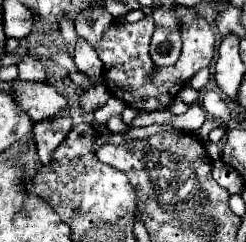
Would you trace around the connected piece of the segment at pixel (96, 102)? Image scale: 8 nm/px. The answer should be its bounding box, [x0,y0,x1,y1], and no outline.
[80,84,110,112]

